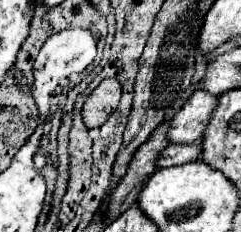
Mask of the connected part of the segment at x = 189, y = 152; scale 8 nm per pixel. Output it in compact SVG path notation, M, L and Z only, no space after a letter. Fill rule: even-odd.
M189 143L189 145L171 145L167 147L167 151L163 151L163 155L159 157L159 167L171 167L171 165L183 165L189 161L199 159L203 153L203 145L197 143Z

